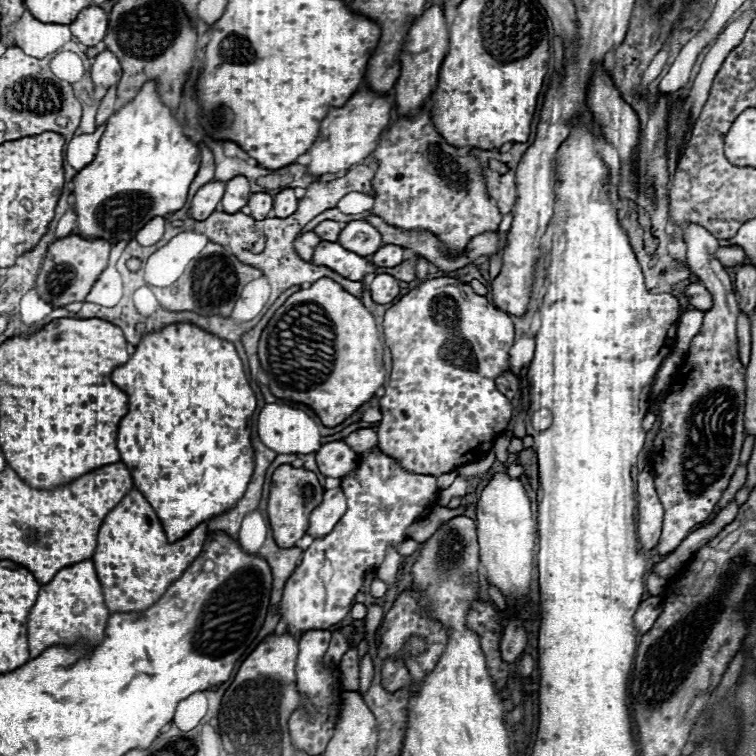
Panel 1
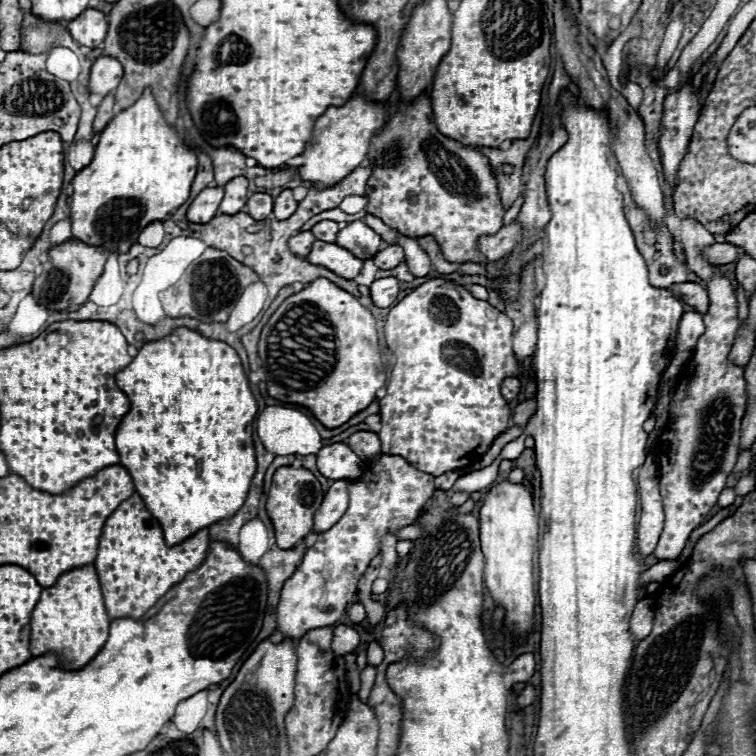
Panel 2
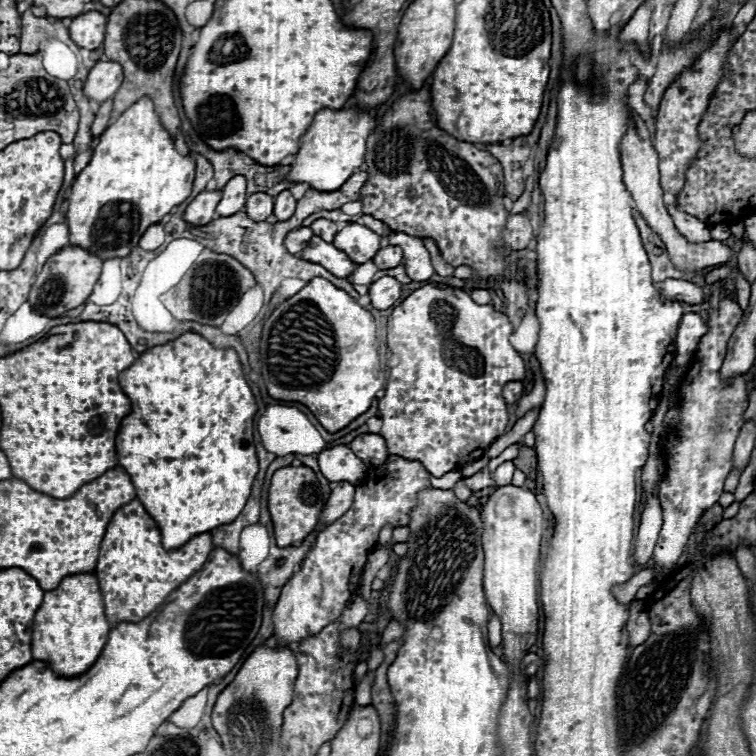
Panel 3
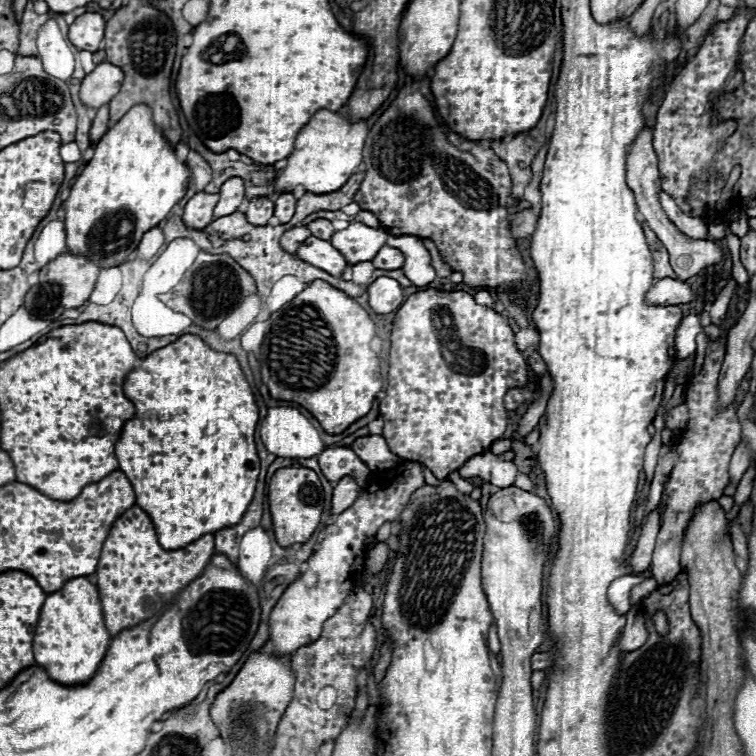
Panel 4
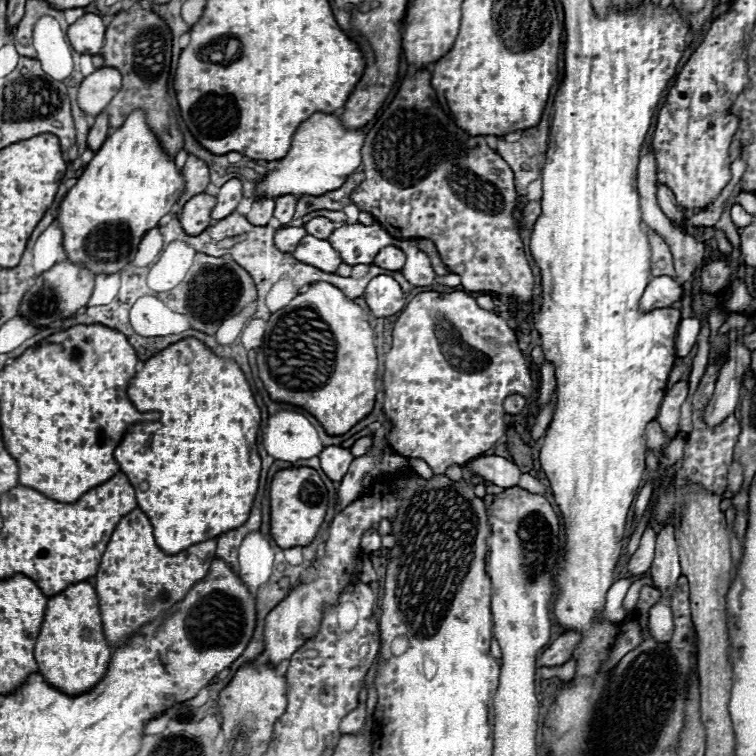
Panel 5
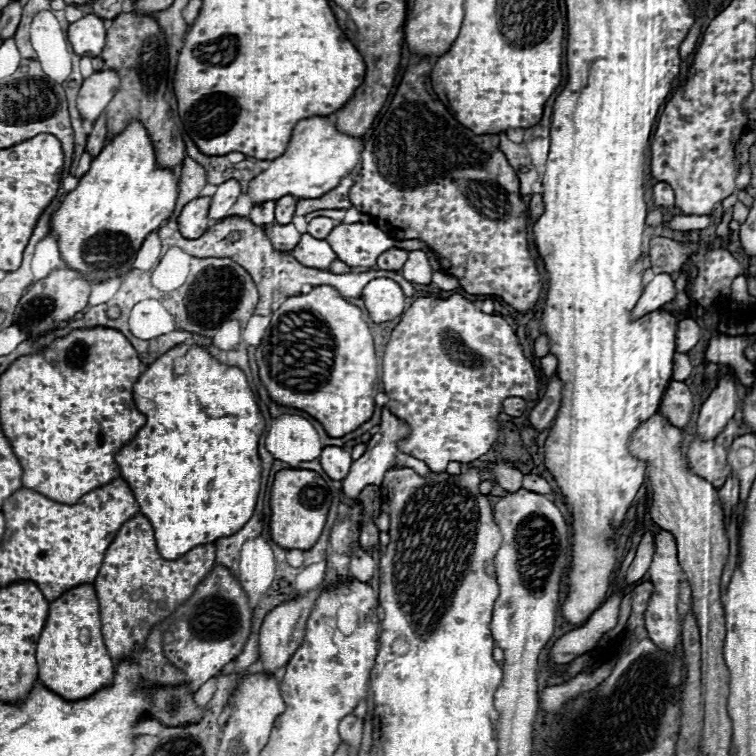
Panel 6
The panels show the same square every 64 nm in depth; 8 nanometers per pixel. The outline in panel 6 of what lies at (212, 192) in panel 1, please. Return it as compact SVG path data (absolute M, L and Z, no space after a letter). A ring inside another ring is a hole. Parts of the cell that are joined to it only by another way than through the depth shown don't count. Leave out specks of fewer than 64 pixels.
M210 196L196 198L188 202L178 216L178 228L184 238L198 238L208 230L208 208L210 208Z

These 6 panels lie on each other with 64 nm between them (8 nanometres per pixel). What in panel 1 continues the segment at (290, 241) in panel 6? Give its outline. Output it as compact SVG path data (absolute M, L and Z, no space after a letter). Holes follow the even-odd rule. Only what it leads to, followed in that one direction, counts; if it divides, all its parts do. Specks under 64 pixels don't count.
M306 232L306 234L300 234L296 240L294 240L294 248L298 252L298 256L306 262L310 262L312 258L312 248L316 248L316 244L320 242L320 238L314 234L314 232Z

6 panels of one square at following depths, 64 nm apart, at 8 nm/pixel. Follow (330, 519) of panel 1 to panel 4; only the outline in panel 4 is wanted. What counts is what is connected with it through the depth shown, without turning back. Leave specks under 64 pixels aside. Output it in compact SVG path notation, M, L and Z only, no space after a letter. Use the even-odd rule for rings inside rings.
M354 476L342 478L332 494L332 514L344 512L344 508L348 508L358 498L358 492L360 492L360 486L356 486Z

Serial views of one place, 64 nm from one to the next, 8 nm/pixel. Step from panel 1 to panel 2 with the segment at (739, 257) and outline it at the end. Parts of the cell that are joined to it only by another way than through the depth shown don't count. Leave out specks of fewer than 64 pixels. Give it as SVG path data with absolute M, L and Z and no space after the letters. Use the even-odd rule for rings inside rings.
M714 242L712 246L704 248L704 256L710 264L730 264L738 260L738 248L728 242Z

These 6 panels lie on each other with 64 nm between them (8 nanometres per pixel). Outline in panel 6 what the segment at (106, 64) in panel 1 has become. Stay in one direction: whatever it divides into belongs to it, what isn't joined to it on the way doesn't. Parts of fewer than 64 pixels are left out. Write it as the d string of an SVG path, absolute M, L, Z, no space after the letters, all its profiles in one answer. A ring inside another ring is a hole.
M102 70L86 78L76 100L80 116L84 120L94 122L104 112L104 108L116 94L118 86L120 86L120 78L112 70Z

